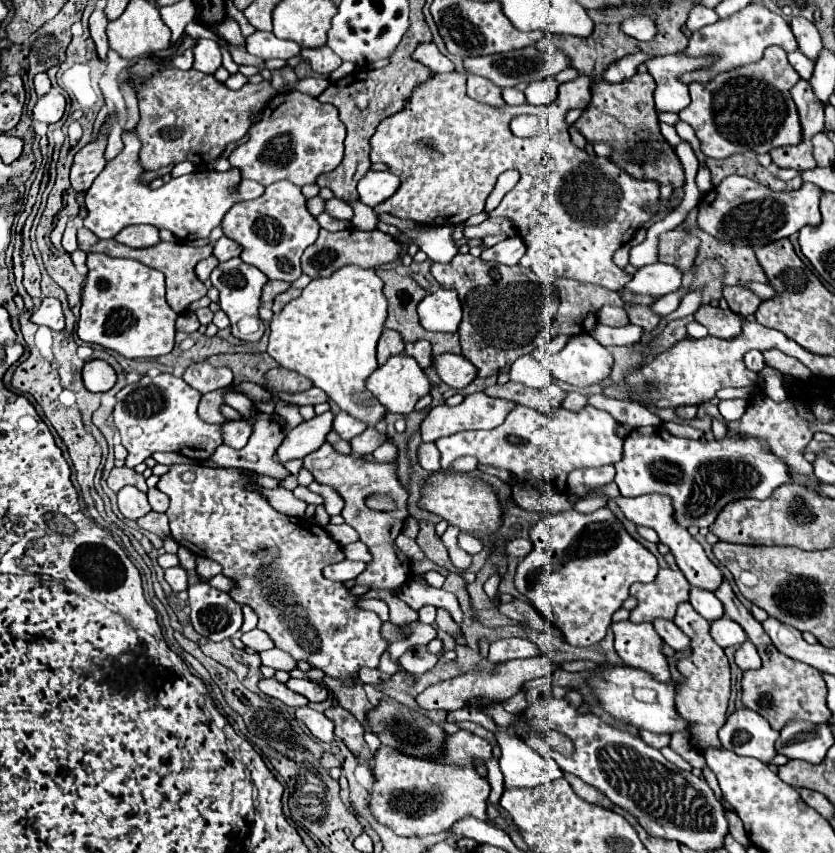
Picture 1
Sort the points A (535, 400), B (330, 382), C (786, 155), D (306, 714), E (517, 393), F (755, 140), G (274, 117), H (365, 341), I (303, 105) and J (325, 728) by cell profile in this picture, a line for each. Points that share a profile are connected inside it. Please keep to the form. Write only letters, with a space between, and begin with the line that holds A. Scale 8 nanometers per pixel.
A E
B H
C
D J
F
G I

